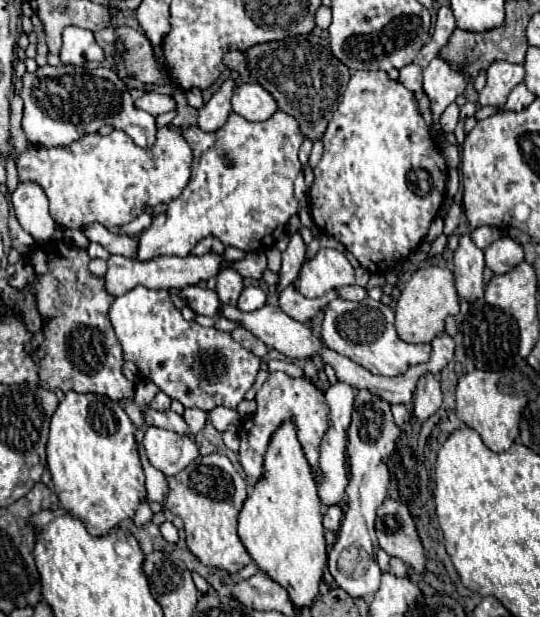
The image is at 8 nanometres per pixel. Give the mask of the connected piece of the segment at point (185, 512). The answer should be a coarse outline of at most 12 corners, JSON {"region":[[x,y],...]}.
{"region":[[225,454],[167,478],[191,554],[237,572],[247,484]]}

